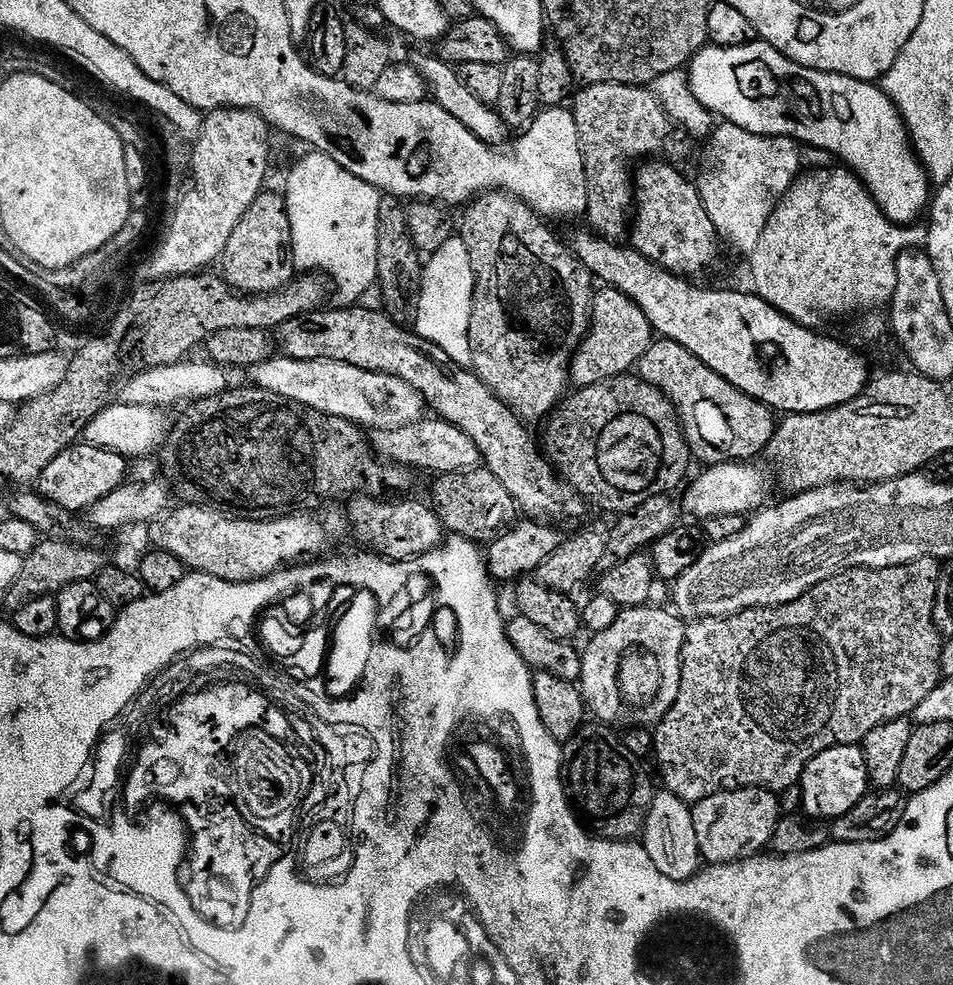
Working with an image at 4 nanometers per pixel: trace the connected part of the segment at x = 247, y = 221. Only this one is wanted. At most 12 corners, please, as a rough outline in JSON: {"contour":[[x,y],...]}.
{"contour":[[264,194],[226,244],[224,280],[237,293],[294,279],[290,219]]}

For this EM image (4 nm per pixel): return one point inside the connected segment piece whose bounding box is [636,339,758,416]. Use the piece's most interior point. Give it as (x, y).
(684, 377)

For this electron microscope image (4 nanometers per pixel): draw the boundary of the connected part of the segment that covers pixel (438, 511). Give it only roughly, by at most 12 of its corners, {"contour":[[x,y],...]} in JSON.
{"contour":[[494,474],[435,477],[430,504],[480,546],[517,523]]}

